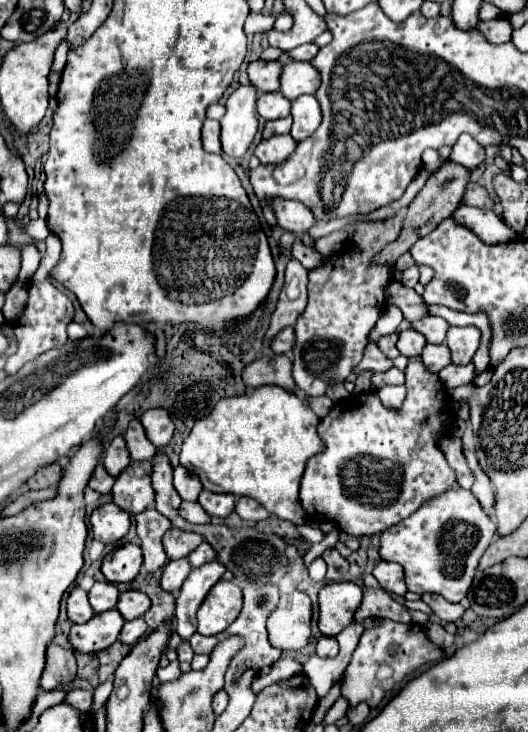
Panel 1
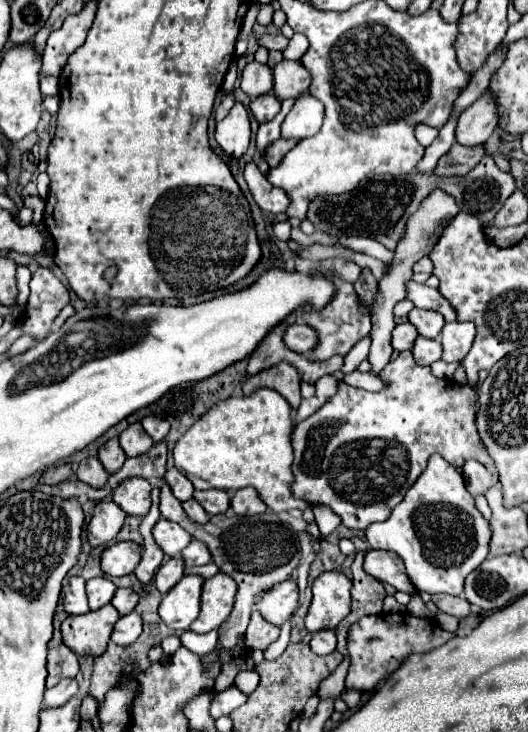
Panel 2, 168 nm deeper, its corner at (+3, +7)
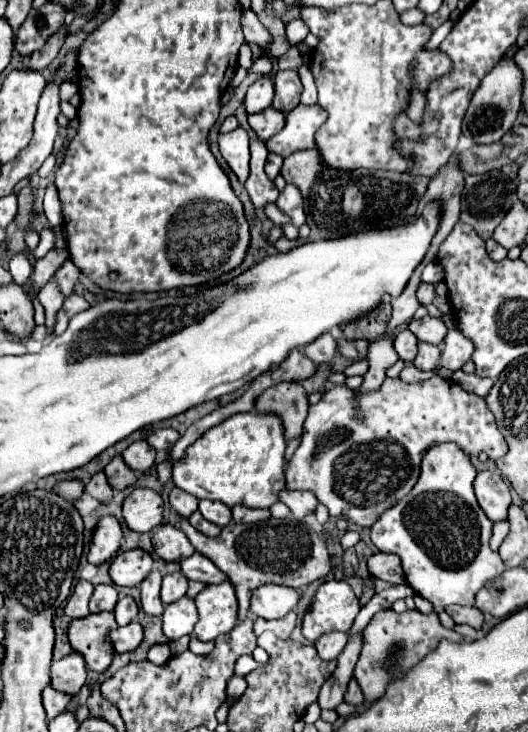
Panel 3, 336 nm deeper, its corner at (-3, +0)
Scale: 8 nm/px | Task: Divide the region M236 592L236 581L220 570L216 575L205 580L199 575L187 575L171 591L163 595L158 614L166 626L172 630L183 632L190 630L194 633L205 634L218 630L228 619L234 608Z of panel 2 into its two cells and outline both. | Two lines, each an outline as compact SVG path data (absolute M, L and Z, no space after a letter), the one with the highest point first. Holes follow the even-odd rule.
M218 570L216 575L205 579L201 592L200 614L189 630L198 634L218 630L234 608L237 592L236 581Z
M187 575L163 595L158 609L160 619L176 631L186 631L200 614L204 578Z

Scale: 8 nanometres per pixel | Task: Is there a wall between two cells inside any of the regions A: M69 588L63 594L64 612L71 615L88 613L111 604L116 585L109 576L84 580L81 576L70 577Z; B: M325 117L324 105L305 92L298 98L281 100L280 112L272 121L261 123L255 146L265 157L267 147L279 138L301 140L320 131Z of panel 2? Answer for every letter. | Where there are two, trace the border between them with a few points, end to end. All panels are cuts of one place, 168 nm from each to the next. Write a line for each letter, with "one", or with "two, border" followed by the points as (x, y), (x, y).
A: two, border (86, 580), (84, 588), (87, 603), (91, 609)
B: two, border (296, 98), (281, 123), (281, 137)

